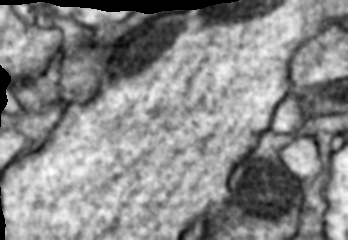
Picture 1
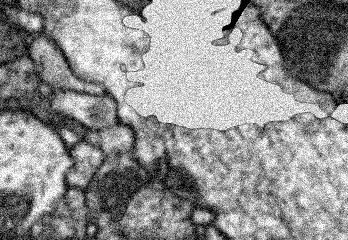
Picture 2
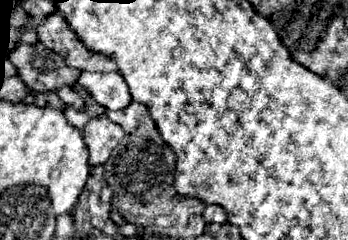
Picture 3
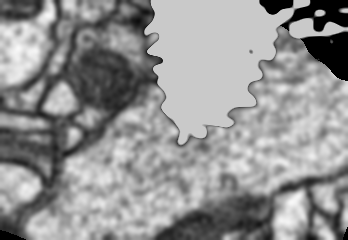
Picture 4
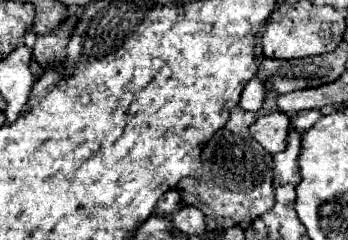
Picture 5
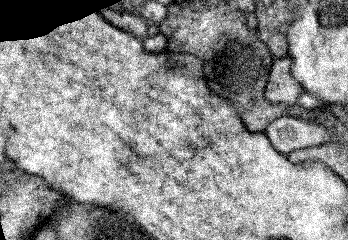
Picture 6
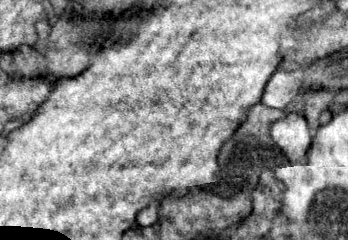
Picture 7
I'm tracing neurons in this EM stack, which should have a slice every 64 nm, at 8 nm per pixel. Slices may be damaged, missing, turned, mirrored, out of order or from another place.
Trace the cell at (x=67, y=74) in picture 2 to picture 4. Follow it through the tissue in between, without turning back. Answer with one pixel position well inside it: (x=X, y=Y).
(x=5, y=186)

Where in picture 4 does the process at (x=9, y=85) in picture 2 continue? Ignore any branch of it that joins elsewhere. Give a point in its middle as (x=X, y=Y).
(x=38, y=150)

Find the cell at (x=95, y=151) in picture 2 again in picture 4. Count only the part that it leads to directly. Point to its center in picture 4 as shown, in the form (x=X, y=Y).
(x=62, y=102)

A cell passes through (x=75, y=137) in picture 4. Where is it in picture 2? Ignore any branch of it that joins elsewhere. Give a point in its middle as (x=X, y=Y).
(x=94, y=112)

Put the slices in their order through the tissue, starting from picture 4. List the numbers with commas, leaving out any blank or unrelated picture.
4, 5, 1, 7, 3, 6, 2

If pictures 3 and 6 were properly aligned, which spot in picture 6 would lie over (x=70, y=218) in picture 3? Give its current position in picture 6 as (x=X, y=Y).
(x=292, y=1)

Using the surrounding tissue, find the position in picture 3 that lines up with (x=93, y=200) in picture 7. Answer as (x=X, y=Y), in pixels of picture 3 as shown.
(x=270, y=195)

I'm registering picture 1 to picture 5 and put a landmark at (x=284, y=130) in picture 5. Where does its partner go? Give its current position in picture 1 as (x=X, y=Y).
(x=312, y=153)

